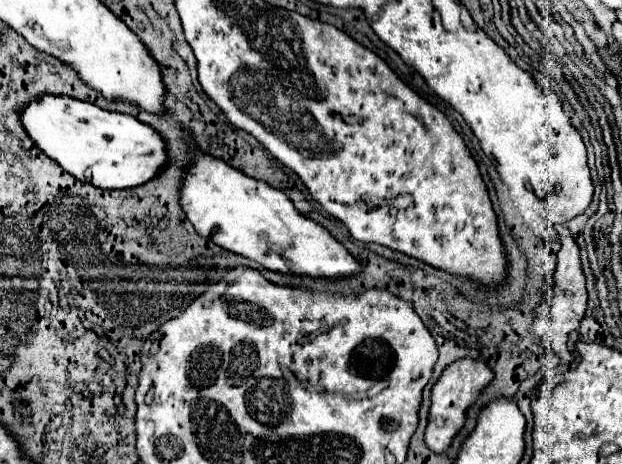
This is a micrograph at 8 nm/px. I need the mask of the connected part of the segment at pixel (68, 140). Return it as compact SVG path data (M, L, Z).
M40 95L18 111L32 143L66 173L100 189L130 189L158 175L166 163L160 135L130 115L110 113L64 95Z

